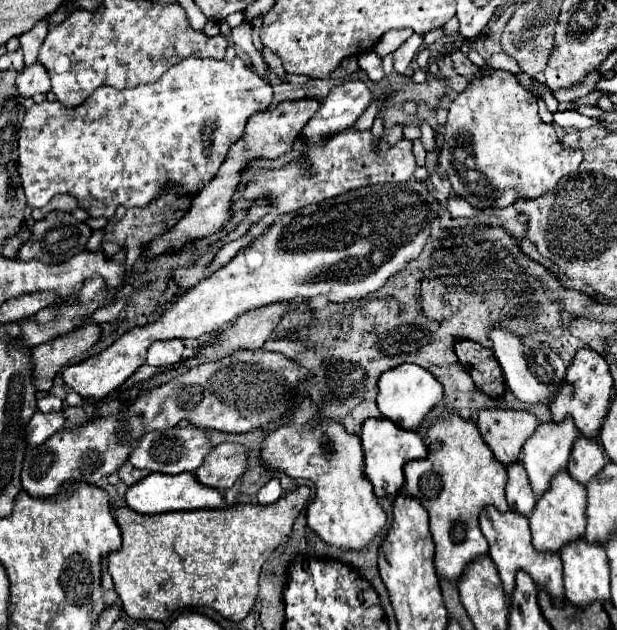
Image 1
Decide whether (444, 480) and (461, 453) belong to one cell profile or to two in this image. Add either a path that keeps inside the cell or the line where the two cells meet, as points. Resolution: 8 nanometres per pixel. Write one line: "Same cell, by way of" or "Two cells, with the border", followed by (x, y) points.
Same cell, by way of (457, 468)

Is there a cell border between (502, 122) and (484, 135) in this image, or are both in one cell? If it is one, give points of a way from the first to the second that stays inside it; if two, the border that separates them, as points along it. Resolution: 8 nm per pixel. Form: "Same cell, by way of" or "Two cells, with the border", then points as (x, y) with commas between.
Same cell, by way of (487, 119)

